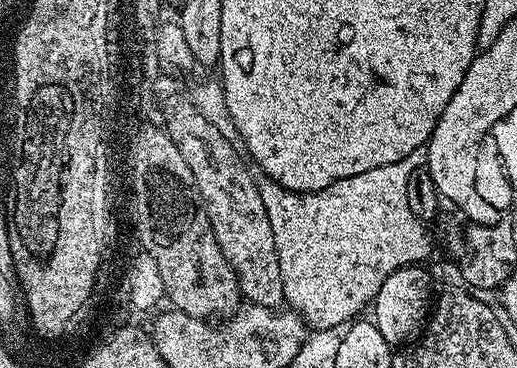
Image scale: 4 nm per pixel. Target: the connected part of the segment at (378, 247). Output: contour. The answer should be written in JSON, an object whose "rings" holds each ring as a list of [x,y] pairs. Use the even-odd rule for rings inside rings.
{"rings":[[[419,149],[392,165],[380,165],[376,169],[368,169],[368,173],[356,173],[356,177],[344,177],[319,191],[289,191],[271,179],[265,177],[258,179],[260,201],[264,201],[264,209],[268,212],[268,221],[272,224],[272,237],[276,241],[276,257],[280,259],[280,281],[284,281],[284,300],[302,316],[307,328],[319,331],[349,324],[351,320],[361,314],[360,311],[365,307],[367,310],[373,304],[380,285],[384,285],[384,281],[390,274],[399,271],[401,267],[425,264],[431,258],[430,235],[426,232],[429,231],[427,224],[421,223],[416,217],[416,213],[412,213],[412,208],[408,206],[408,177],[412,172],[419,170],[427,162],[427,159],[425,150]]]}

